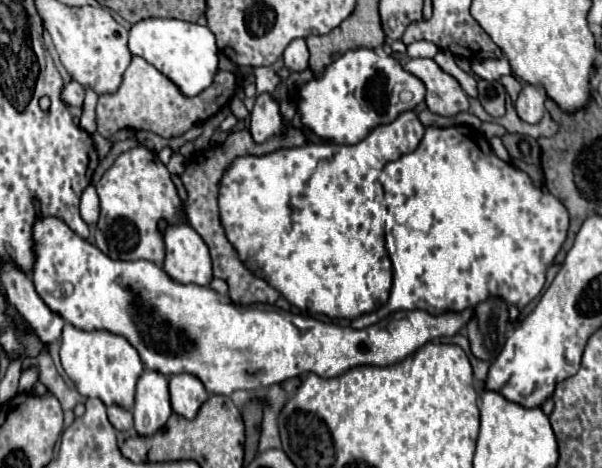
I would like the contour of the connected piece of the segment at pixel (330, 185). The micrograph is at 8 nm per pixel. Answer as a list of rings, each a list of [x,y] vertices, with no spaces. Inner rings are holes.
[[[409,110],[399,114],[391,124],[385,126],[377,126],[365,140],[361,140],[359,144],[353,146],[341,146],[341,144],[305,144],[299,148],[289,148],[289,150],[277,150],[273,154],[261,156],[261,158],[237,158],[233,162],[233,166],[229,166],[229,170],[225,172],[225,178],[221,180],[221,188],[219,188],[219,210],[221,210],[221,224],[225,228],[225,234],[229,238],[229,242],[233,242],[233,246],[239,252],[239,258],[245,262],[245,266],[249,266],[249,270],[253,270],[253,274],[257,274],[259,278],[267,280],[273,288],[277,288],[289,304],[297,306],[299,310],[311,312],[311,314],[325,314],[329,318],[357,318],[363,316],[365,312],[373,312],[375,308],[383,306],[389,298],[389,290],[391,290],[391,282],[393,282],[393,272],[391,272],[391,260],[389,254],[385,250],[385,236],[383,236],[383,228],[381,224],[375,224],[373,220],[373,212],[371,212],[371,204],[375,200],[375,190],[379,184],[379,176],[385,168],[385,164],[397,160],[403,154],[413,152],[421,138],[425,134],[425,126],[421,124],[419,116]]]

